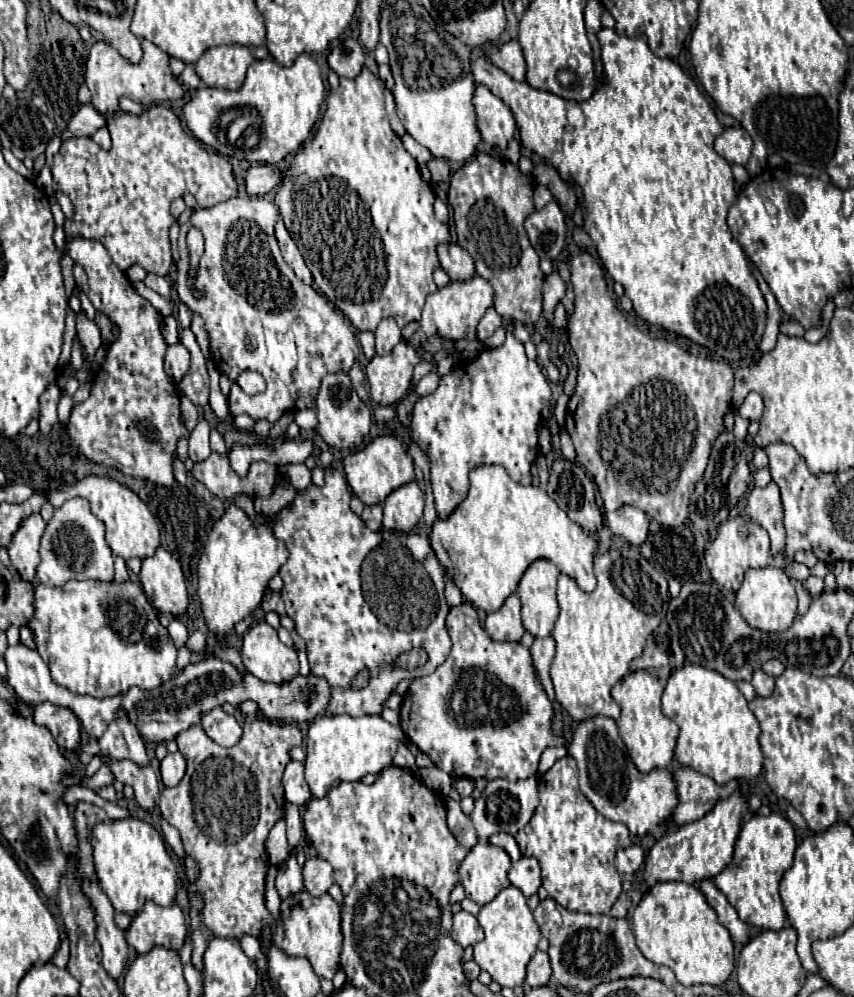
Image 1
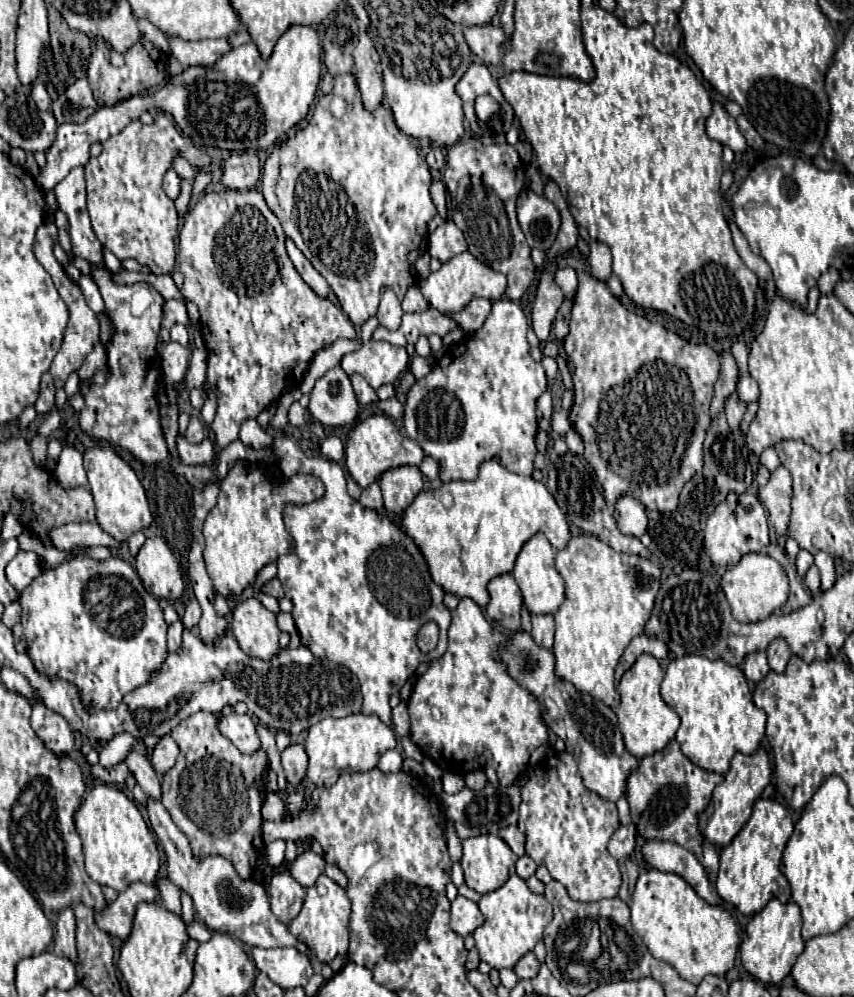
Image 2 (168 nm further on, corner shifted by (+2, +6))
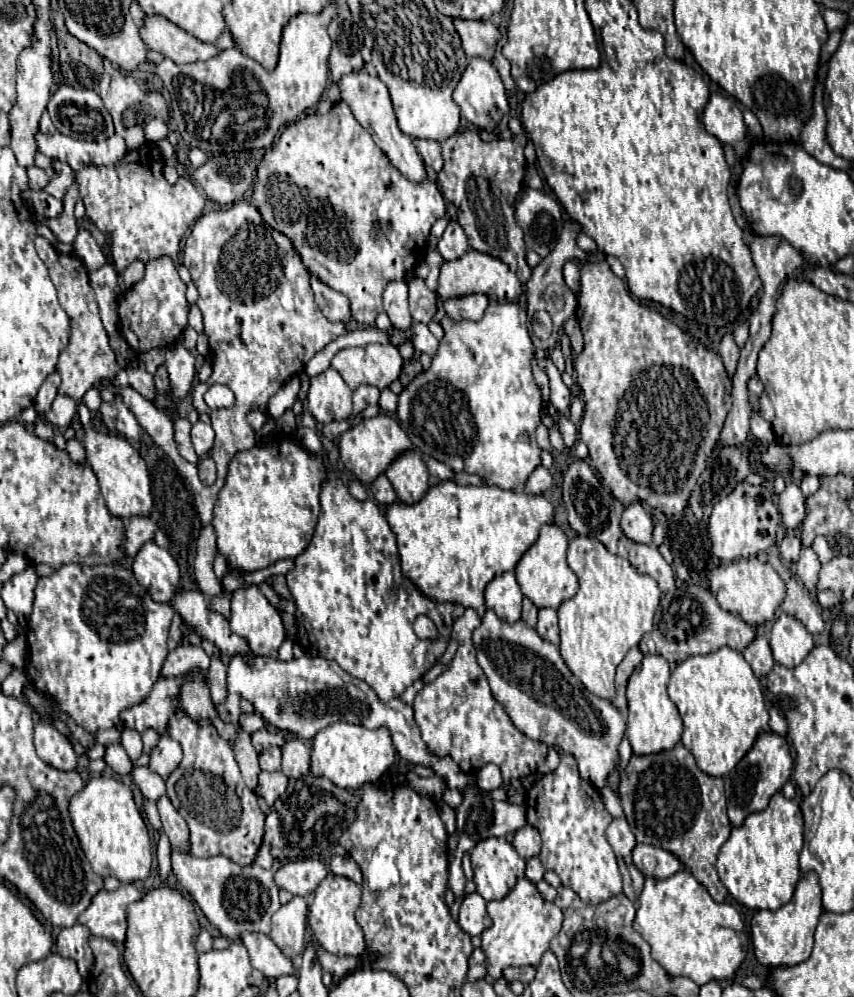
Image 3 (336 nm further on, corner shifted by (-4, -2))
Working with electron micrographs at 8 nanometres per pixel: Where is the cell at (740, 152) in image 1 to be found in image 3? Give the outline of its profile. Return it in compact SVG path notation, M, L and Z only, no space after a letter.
M711 93L703 111L703 125L721 143L733 145L737 157L743 159L747 155L749 151L749 143L745 141L747 129L743 123L741 109L731 97L721 93Z

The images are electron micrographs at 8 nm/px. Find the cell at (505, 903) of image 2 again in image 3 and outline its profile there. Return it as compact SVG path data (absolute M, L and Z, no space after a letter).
M519 879L517 885L509 891L507 897L499 901L489 901L487 903L487 913L493 919L493 925L483 931L481 939L481 949L485 951L487 957L487 973L498 980L502 977L502 971L505 967L523 967L531 965L537 967L543 953L549 949L551 939L559 933L563 913L555 903L545 901L535 883L529 879Z

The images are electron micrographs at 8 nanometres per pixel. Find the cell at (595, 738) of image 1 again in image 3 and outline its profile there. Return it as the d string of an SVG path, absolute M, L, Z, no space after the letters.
M491 609L485 611L481 625L473 631L473 643L477 651L477 663L487 675L487 681L491 685L491 691L497 699L497 703L503 705L507 711L511 723L523 731L533 741L543 741L547 745L559 745L563 753L569 753L577 759L579 773L583 779L589 779L597 789L601 789L609 777L609 773L619 763L619 741L625 735L625 717L611 705L607 699L599 699L597 695L591 695L579 679L575 679L569 671L569 667L563 663L559 655L559 647L553 643L547 643L539 637L535 629L531 629L523 619L515 621L513 625L503 623Z

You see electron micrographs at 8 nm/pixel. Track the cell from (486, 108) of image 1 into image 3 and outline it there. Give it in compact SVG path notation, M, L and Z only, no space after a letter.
M473 57L467 61L467 67L453 91L453 101L459 105L461 109L461 115L471 121L473 125L481 127L481 129L489 129L491 127L491 109L501 109L503 111L503 127L505 127L505 121L507 117L511 115L509 111L509 103L507 103L507 95L505 95L505 89L503 89L503 83L501 83L501 77L497 73L497 69L493 67L491 61L485 61L485 59L479 59L479 57Z

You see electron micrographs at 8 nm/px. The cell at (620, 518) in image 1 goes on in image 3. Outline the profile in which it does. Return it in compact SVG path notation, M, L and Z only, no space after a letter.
M633 501L625 507L621 515L621 529L635 543L651 543L653 539L651 515L641 507L639 501Z

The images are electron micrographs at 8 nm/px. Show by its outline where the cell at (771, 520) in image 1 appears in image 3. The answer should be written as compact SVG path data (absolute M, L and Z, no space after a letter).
M787 485L779 495L779 511L787 529L797 529L805 517L805 497L799 485Z

